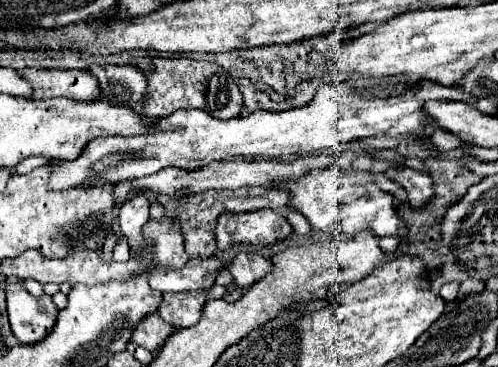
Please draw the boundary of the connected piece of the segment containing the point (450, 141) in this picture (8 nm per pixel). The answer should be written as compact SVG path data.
M440 127L434 129L434 135L430 139L432 139L432 145L438 151L452 151L452 149L458 149L458 147L464 147L466 145L462 139L458 139L452 133L444 133Z

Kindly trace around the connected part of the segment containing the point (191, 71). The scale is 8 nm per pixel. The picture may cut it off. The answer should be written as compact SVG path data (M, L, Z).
M144 57L136 67L148 75L148 95L144 97L144 115L150 119L168 117L178 109L204 109L212 117L232 119L242 111L242 95L228 71L216 63L194 59Z

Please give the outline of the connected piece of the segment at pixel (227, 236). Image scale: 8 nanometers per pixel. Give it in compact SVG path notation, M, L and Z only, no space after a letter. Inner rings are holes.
M272 209L252 213L224 213L216 225L216 247L226 251L232 243L266 247L292 235L292 225Z

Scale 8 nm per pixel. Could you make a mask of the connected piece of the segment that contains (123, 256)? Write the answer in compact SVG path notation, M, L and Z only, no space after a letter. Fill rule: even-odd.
M120 235L118 237L118 245L114 247L114 261L128 261L130 259L130 251L126 245L126 237Z

